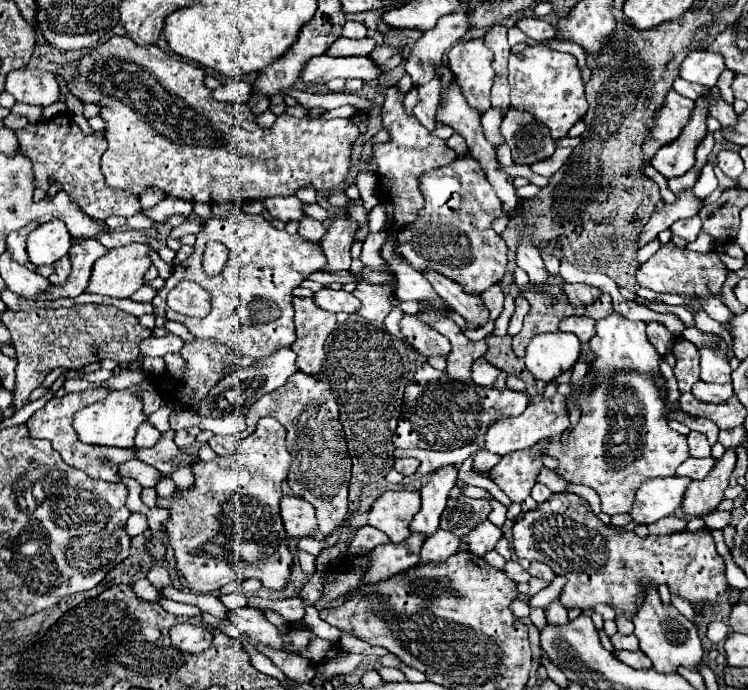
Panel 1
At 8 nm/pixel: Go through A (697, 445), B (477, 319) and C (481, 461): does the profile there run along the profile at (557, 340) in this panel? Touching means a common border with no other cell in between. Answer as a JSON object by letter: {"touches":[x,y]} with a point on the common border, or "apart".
{"A":"apart","B":"apart","C":"apart"}

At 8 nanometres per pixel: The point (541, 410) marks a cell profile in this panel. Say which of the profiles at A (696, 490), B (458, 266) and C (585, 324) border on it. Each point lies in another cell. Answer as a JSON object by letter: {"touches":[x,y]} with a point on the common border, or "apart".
{"A":"apart","B":"apart","C":"apart"}

